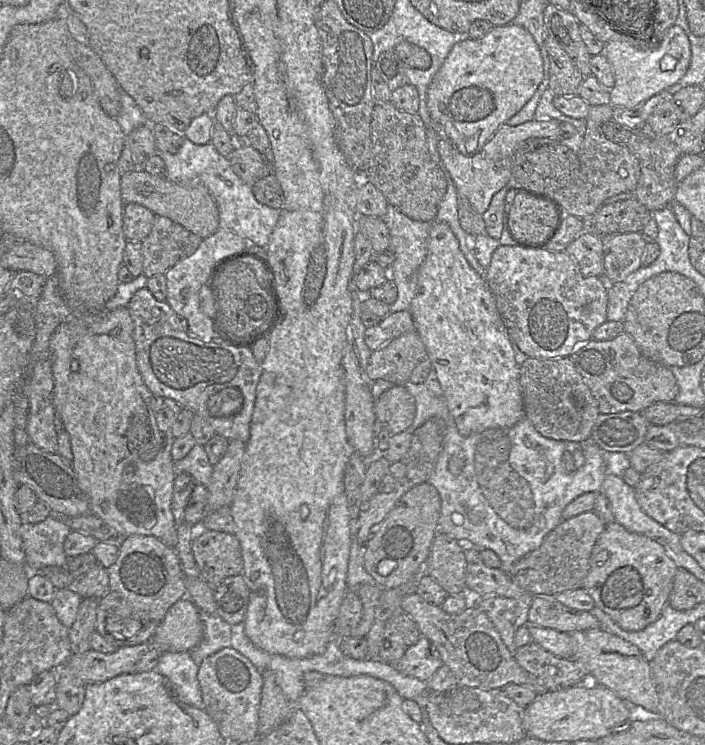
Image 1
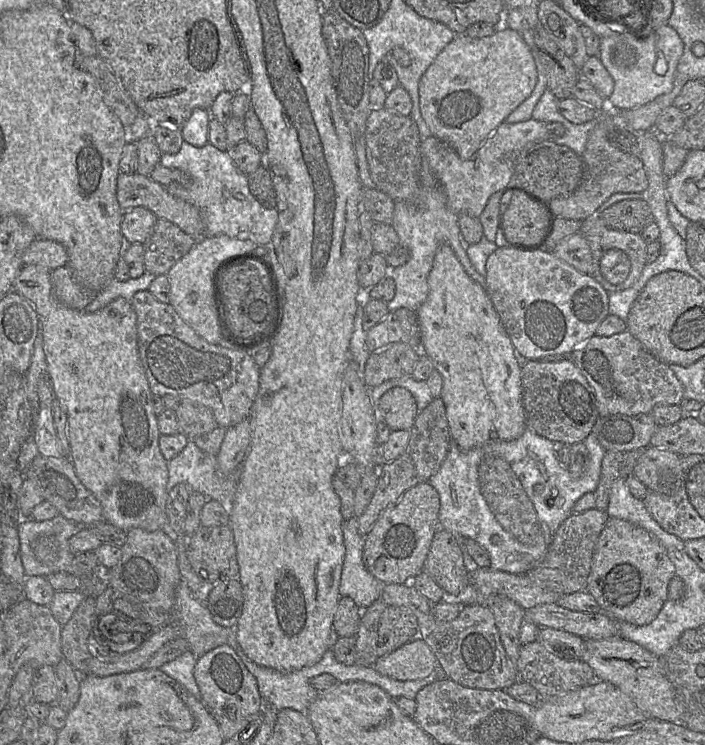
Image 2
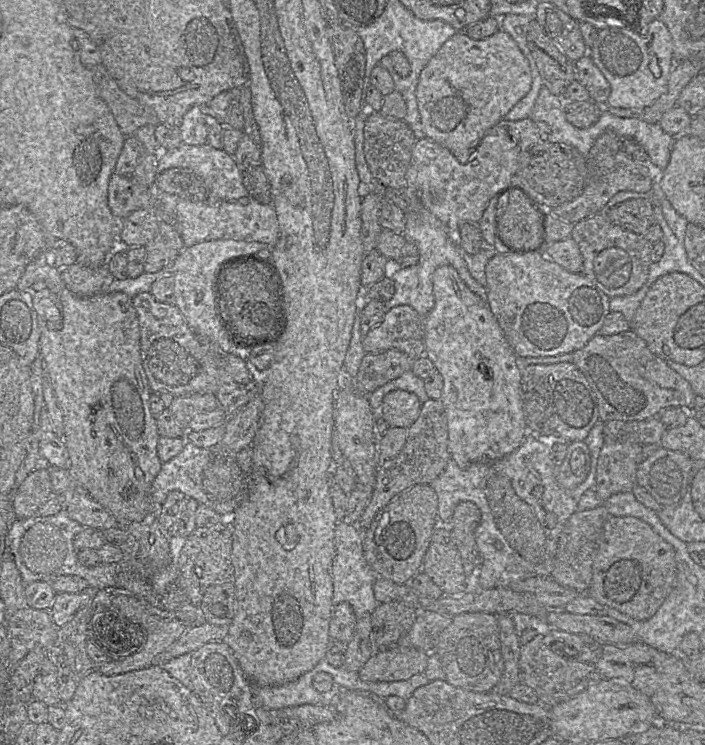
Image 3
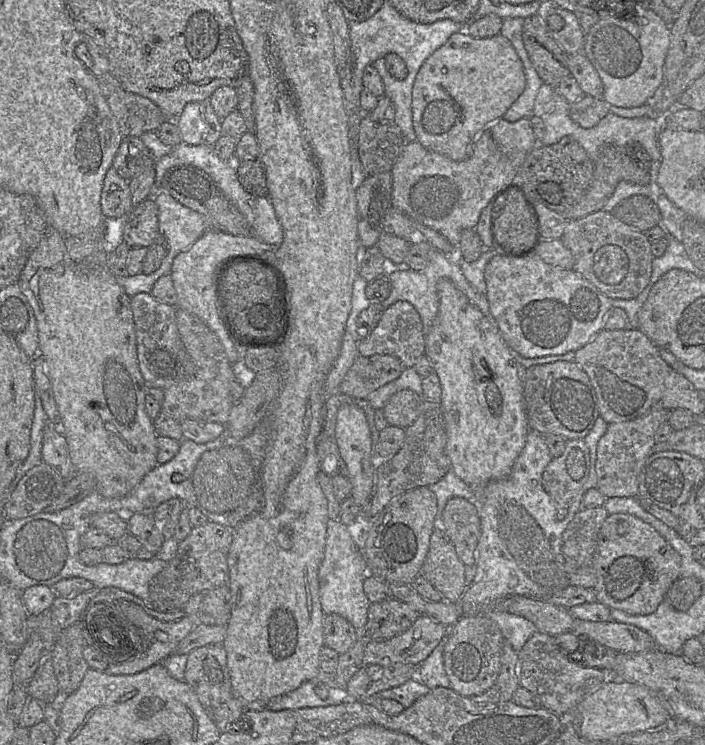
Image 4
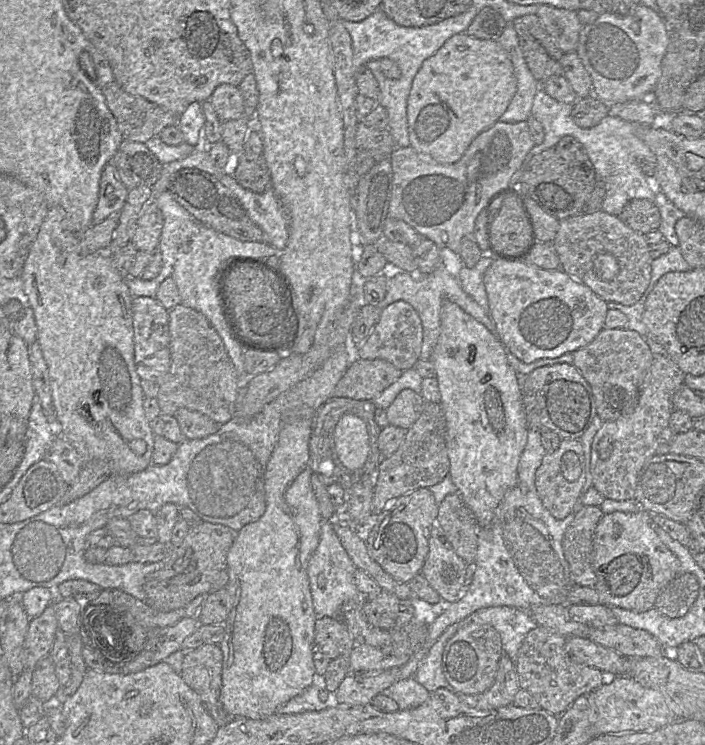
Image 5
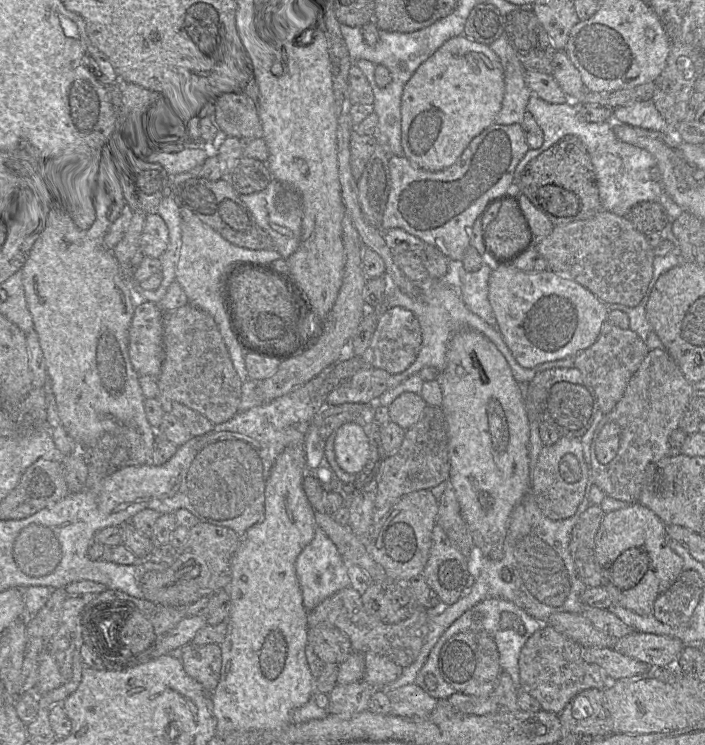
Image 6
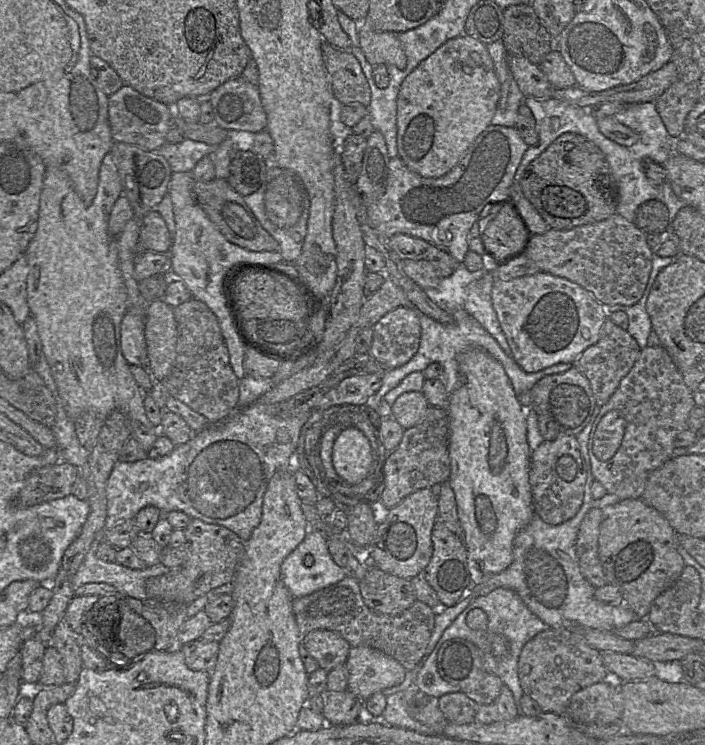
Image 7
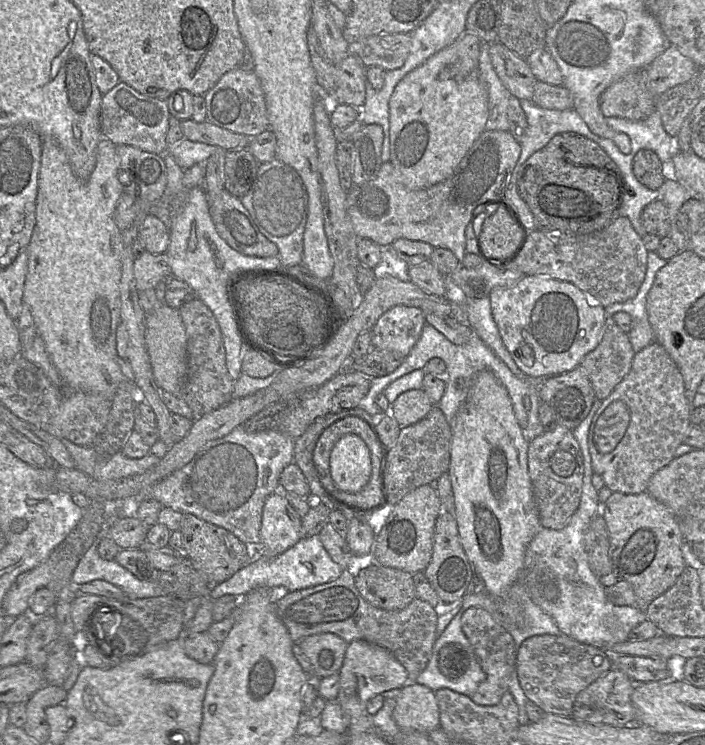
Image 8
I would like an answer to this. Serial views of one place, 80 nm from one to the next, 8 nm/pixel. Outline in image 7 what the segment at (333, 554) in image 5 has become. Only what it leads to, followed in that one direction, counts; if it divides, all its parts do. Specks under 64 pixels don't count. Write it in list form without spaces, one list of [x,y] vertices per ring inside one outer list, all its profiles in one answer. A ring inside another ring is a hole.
[[[309,530],[304,540],[283,560],[281,577],[293,598],[310,595],[346,577],[329,553],[327,538],[328,534],[319,530]]]

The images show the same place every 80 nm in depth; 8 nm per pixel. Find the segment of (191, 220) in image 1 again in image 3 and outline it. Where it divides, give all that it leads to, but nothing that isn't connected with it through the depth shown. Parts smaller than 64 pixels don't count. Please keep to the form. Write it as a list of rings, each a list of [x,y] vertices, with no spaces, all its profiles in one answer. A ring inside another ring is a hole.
[[[115,172],[111,174],[109,179],[107,203],[114,217],[125,218],[137,209],[152,209],[157,216],[157,192],[154,187],[135,184],[131,177],[122,177]]]

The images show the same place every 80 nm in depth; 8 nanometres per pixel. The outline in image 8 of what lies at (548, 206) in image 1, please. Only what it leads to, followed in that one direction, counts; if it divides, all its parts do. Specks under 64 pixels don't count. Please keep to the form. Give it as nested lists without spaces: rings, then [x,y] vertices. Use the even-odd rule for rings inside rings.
[[[500,207],[485,219],[478,241],[486,255],[502,258],[518,247],[523,236],[524,231],[513,214]]]

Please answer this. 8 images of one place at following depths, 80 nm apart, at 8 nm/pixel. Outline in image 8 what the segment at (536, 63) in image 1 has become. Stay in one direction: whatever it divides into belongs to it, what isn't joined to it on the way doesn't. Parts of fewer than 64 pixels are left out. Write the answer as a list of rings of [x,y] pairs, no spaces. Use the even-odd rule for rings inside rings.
[[[464,33],[396,85],[389,100],[389,161],[408,189],[425,189],[449,178],[485,131],[489,96],[479,79],[480,53],[481,40]]]

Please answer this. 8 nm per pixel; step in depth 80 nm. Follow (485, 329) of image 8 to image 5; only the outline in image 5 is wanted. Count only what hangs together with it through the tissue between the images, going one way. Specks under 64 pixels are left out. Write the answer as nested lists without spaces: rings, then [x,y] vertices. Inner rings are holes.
[[[494,249],[490,254],[484,254],[473,268],[463,266],[460,270],[458,281],[464,290],[477,304],[489,310],[489,301],[484,285],[484,276],[487,268],[492,264],[499,253]]]

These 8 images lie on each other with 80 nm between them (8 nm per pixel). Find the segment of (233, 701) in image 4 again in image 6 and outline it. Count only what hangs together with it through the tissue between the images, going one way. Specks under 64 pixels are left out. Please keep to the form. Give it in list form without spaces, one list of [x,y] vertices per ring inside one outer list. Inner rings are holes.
[[[188,643],[181,648],[181,657],[186,673],[199,682],[211,696],[220,678],[222,665],[220,645]]]

